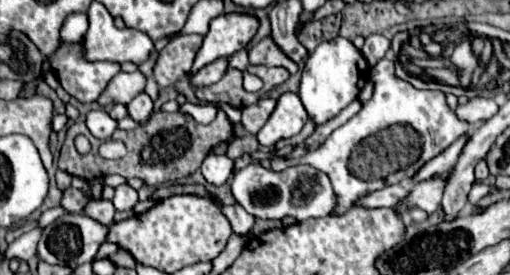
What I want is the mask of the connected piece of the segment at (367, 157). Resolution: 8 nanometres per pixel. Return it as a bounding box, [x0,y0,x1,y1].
[272,59,468,215]

